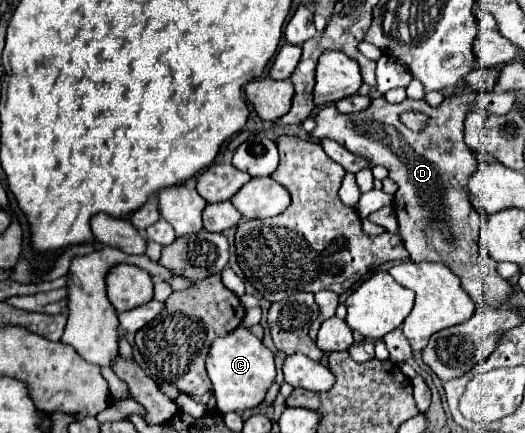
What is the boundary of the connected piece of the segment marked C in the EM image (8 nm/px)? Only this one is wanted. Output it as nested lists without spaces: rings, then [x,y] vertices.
[[[235,328],[231,334],[217,338],[211,344],[207,356],[207,374],[213,382],[213,392],[217,398],[217,406],[222,414],[228,412],[241,413],[255,408],[263,402],[267,390],[275,382],[275,364],[273,352],[247,328]]]

